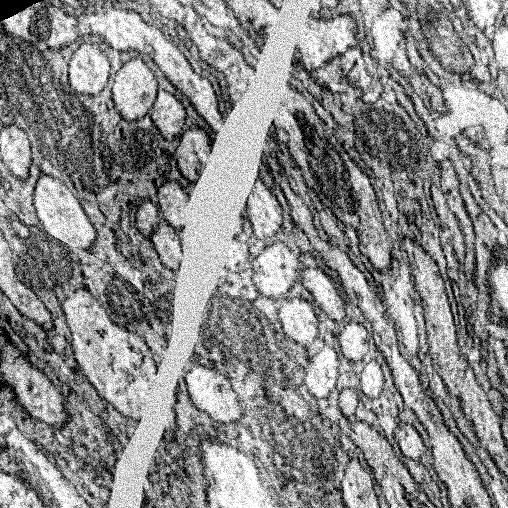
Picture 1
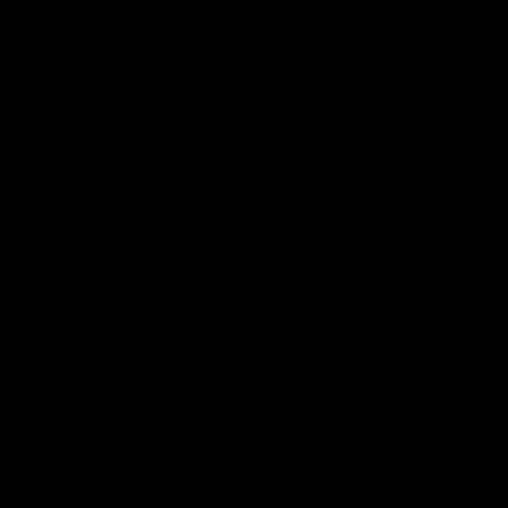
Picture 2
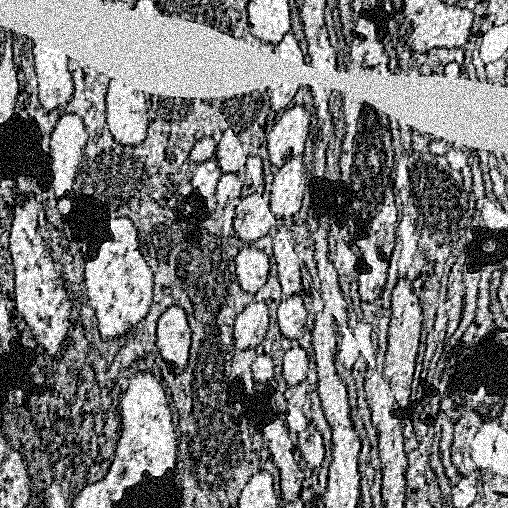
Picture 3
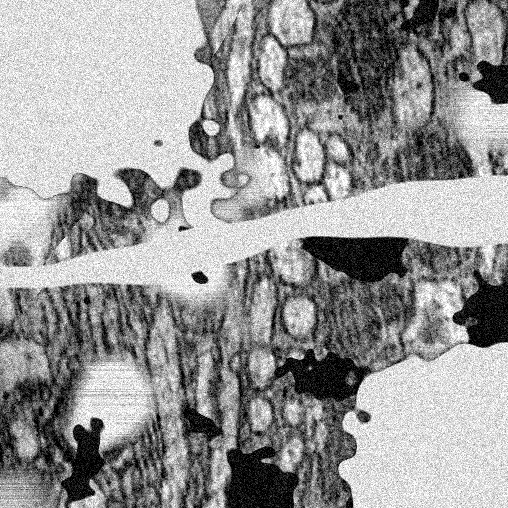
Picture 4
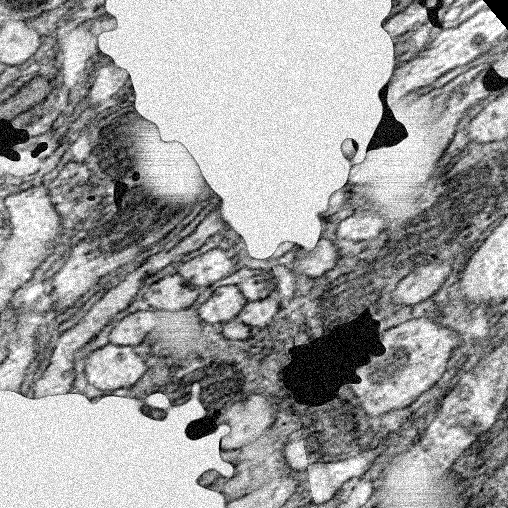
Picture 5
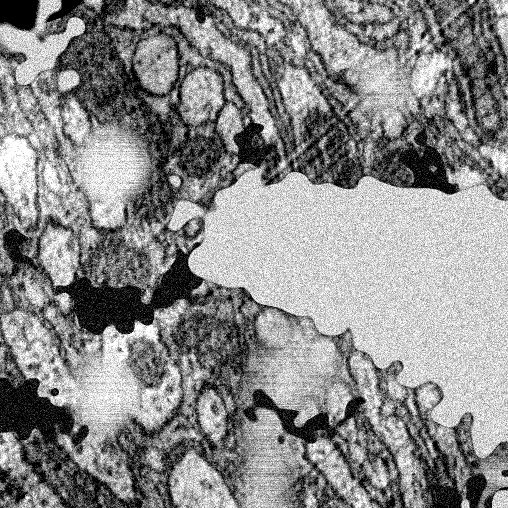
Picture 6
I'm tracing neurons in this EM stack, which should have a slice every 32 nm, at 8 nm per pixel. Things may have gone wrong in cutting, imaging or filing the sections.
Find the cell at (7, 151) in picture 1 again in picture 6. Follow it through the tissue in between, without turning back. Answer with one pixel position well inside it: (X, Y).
(75, 119)

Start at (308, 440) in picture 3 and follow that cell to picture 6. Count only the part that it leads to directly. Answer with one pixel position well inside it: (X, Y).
(374, 469)

